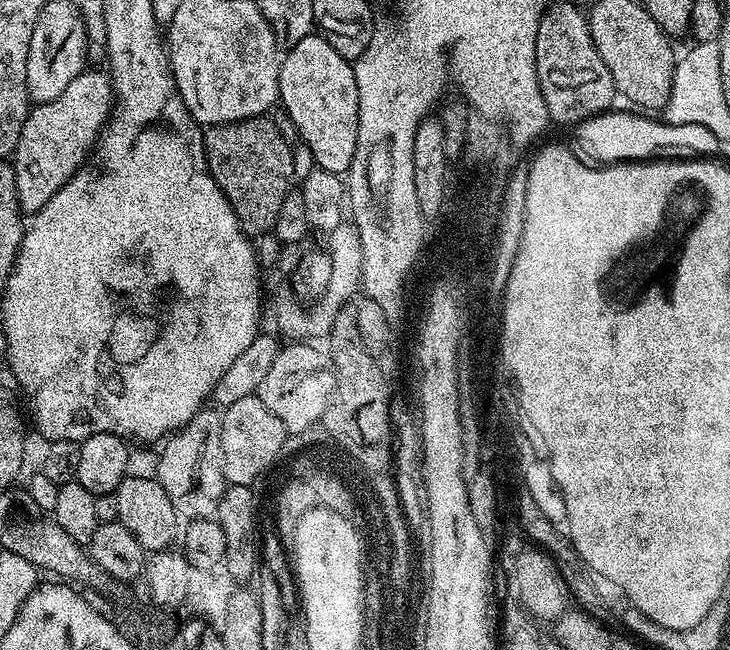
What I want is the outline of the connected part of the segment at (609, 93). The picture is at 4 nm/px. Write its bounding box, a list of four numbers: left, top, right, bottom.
[536,4,618,126]

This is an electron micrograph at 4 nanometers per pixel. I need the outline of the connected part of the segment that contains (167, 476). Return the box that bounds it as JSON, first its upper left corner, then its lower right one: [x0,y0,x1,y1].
[155,410,226,521]

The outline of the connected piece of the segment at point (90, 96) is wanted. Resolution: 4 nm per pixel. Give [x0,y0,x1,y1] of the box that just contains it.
[14,70,114,214]

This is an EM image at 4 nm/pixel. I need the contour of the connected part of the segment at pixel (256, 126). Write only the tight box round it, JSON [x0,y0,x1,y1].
[203,116,293,238]

